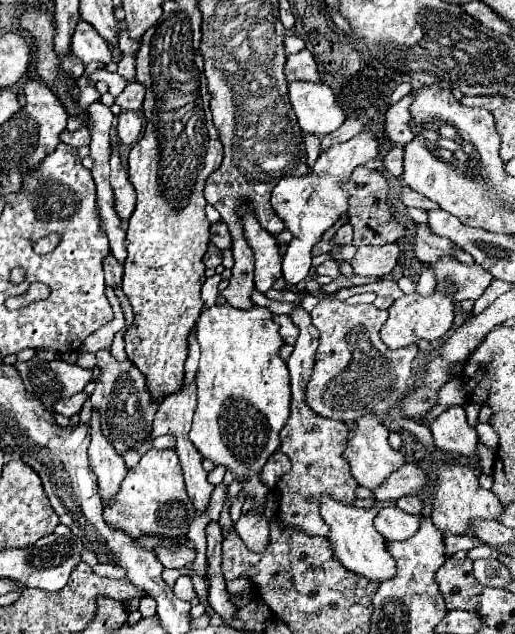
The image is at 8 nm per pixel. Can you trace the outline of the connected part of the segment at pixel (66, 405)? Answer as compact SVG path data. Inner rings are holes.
M79 392L79 394L75 394L75 396L67 398L67 400L59 400L59 402L53 404L53 412L71 418L73 414L77 414L77 412L81 410L81 406L83 406L83 402L85 402L87 398L89 398L89 396L87 396L85 392Z

